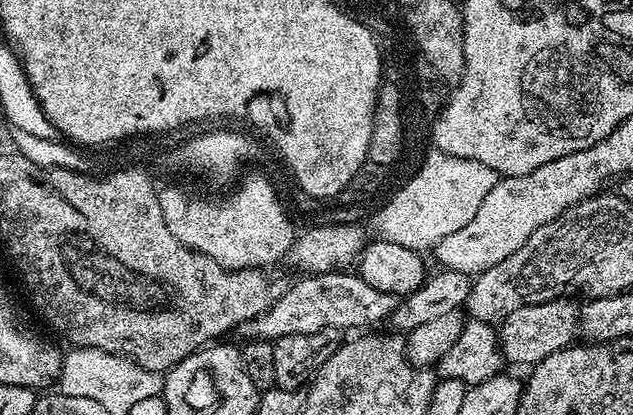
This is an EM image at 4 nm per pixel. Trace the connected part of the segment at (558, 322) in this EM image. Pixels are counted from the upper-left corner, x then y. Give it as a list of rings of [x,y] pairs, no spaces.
[[[573,301],[537,302],[534,306],[521,306],[509,311],[497,327],[498,344],[502,347],[505,361],[537,364],[540,360],[552,356],[552,352],[571,345],[580,330],[580,310],[570,302]]]

